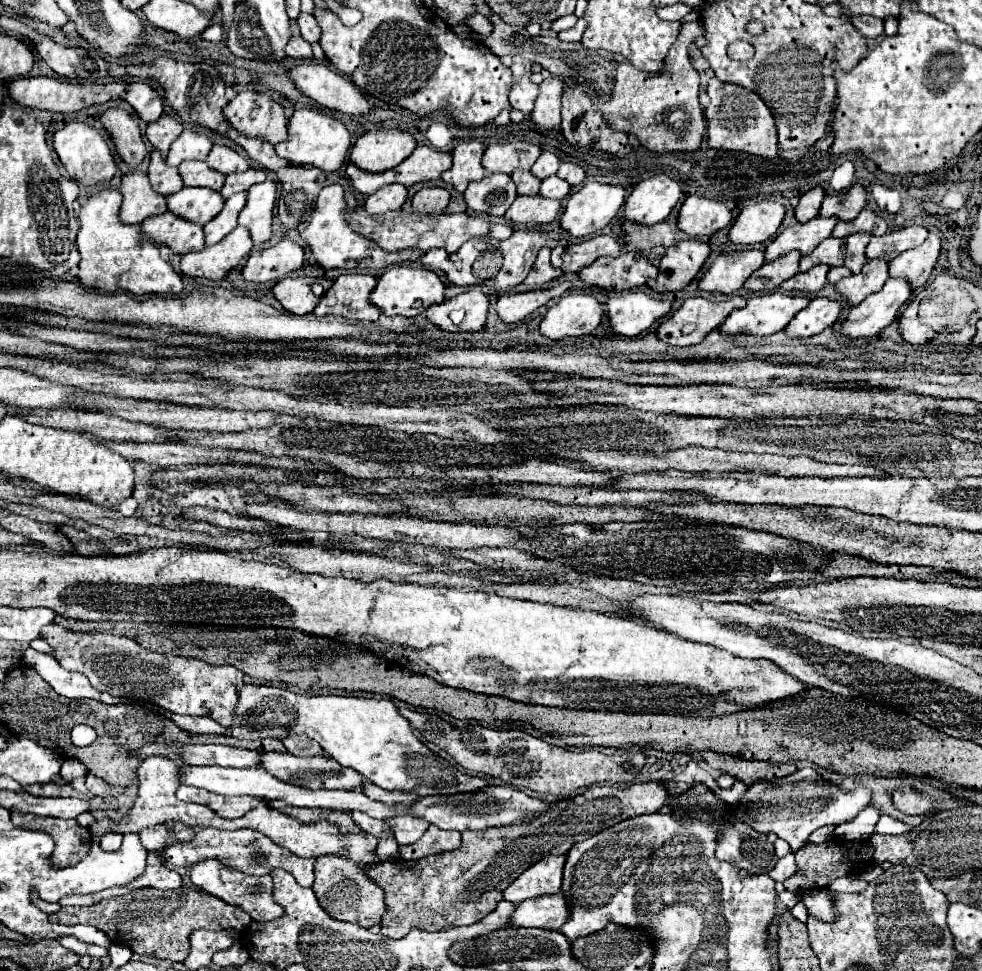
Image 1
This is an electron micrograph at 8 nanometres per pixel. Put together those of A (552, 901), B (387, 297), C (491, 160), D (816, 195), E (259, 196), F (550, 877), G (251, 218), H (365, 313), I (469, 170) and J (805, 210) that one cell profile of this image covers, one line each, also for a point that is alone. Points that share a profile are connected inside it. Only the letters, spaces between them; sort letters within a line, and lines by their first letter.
A
B
C
D J
E G
F
H
I

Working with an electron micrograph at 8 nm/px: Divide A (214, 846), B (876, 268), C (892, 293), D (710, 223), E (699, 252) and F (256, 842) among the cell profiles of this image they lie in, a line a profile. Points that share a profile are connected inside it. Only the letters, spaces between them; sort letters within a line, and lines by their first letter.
A F
B
C
D
E

